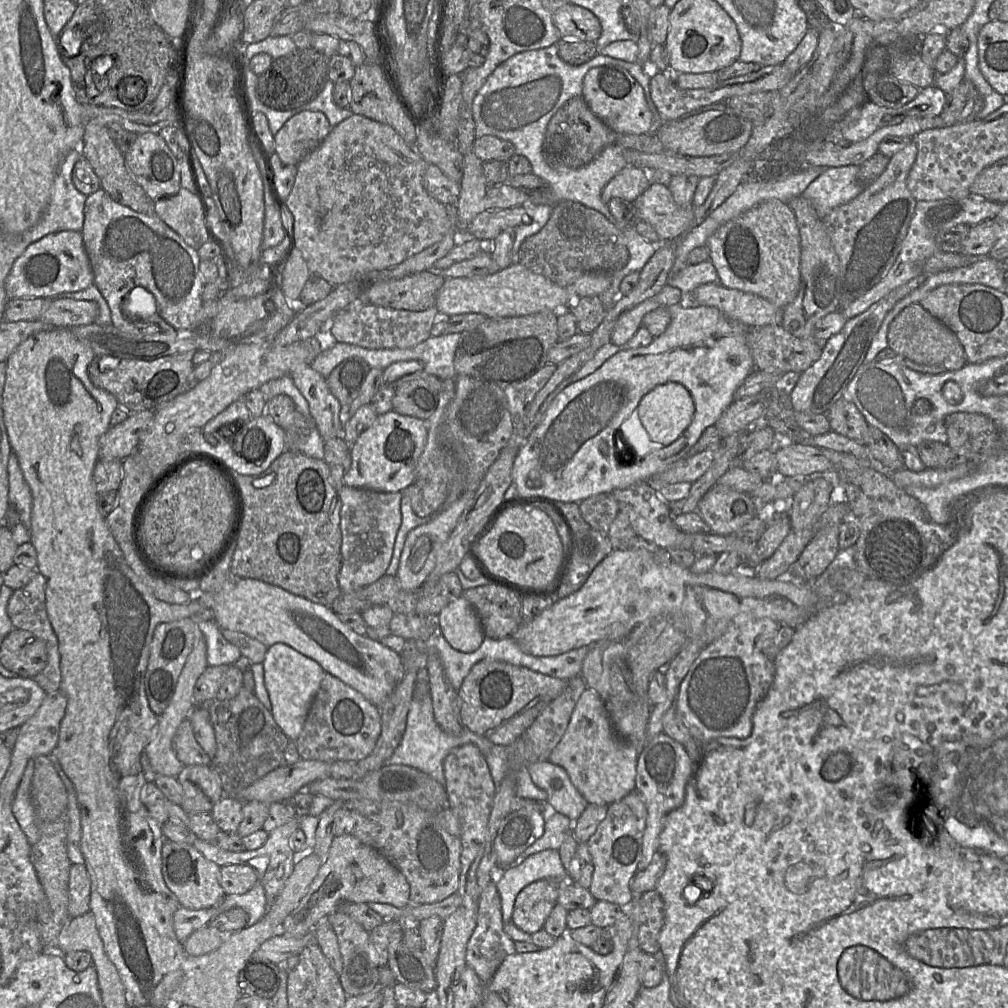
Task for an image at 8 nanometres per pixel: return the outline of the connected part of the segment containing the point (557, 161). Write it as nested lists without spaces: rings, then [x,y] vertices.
[[[581,97],[567,101],[548,123],[542,151],[547,163],[556,170],[578,169],[593,161],[606,147],[613,145],[616,134],[602,122]]]

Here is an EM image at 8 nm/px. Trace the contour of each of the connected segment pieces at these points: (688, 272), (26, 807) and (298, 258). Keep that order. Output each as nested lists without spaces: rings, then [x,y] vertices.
[[[711,261],[688,265],[677,273],[669,273],[666,285],[681,290],[683,297],[679,304],[691,307],[696,305],[692,300],[692,292],[708,283],[718,283],[718,274]]]
[[[29,761],[12,801],[12,813],[29,843],[34,845],[40,838],[35,809],[31,798],[33,761]]]
[[[298,248],[292,252],[291,257],[281,268],[274,285],[281,289],[285,298],[291,302],[291,308],[299,312],[307,306],[303,306],[299,300],[300,293],[308,280],[311,272]]]

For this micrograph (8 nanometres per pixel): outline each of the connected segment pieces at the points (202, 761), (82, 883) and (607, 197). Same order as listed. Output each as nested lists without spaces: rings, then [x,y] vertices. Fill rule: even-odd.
[[[189,719],[179,725],[173,738],[173,748],[184,766],[211,765],[212,759],[197,742]]]
[[[71,864],[68,881],[68,915],[75,918],[90,912],[91,882],[84,864]]]
[[[627,166],[613,177],[604,187],[602,202],[608,204],[613,198],[633,203],[649,186],[650,172],[634,166]]]

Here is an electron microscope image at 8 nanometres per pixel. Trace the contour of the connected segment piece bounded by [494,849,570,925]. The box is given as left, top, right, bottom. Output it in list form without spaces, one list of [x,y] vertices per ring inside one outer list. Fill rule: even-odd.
[[[547,849],[531,854],[498,872],[494,883],[500,894],[504,925],[512,918],[519,892],[527,885],[540,880],[550,880],[555,883],[570,881],[558,850]]]

